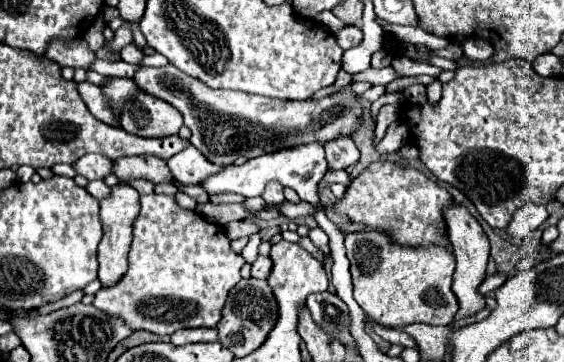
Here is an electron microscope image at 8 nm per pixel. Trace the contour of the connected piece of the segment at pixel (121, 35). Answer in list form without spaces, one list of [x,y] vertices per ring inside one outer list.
[[[125,23],[114,32],[113,40],[105,41],[105,47],[111,51],[119,52],[123,46],[127,46],[131,42],[133,42],[133,32],[131,32],[131,26]]]

